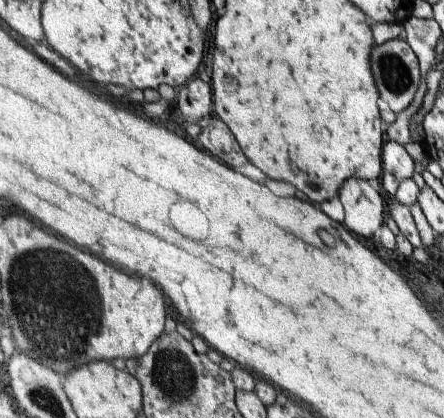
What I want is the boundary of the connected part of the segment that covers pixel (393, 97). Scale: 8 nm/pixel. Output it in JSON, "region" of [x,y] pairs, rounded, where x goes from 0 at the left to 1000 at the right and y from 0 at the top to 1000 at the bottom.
{"region":[[[890,91],[867,103],[845,105],[836,122],[836,170],[858,237],[883,266],[899,270],[926,251],[935,225],[944,218],[950,179],[944,144],[917,98]]]}

